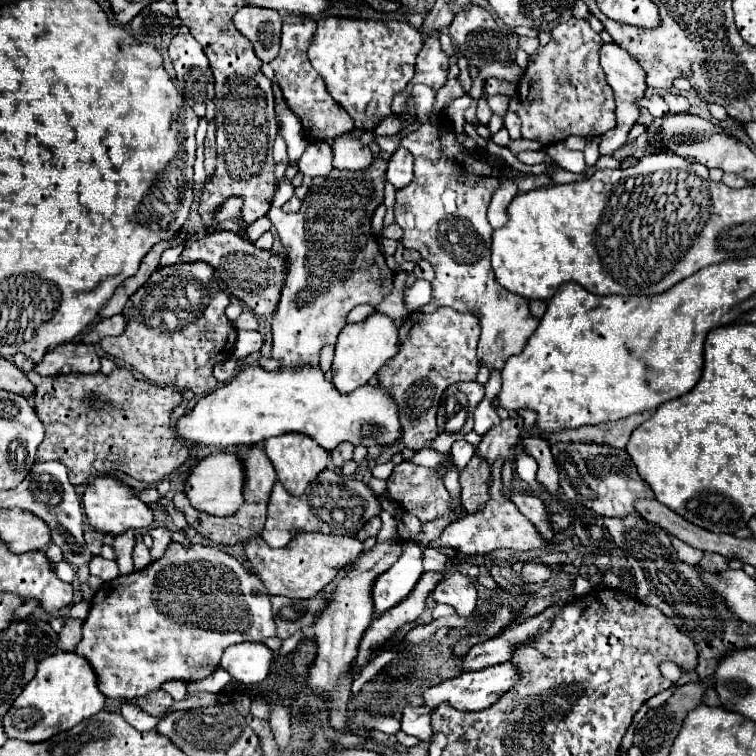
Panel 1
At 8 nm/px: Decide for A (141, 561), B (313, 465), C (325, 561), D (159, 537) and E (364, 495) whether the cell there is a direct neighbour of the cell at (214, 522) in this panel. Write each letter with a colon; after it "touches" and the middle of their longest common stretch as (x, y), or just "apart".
A: apart
B: touches (270, 461)
C: touches (250, 539)
D: apart
E: touches (268, 506)

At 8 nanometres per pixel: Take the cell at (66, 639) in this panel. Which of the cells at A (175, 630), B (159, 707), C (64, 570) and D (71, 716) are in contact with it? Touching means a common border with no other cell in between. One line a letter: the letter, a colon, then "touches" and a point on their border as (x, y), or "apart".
A: touches (81, 635)
B: apart
C: apart
D: touches (66, 650)

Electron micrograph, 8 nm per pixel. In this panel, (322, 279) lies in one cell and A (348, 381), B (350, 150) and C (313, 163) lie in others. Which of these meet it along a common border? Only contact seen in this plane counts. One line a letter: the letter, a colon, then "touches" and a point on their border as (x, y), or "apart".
A: touches (338, 333)
B: touches (356, 170)
C: touches (321, 176)

